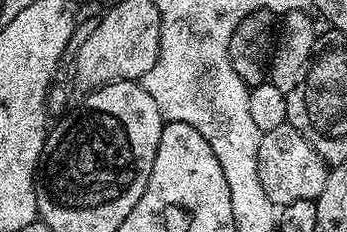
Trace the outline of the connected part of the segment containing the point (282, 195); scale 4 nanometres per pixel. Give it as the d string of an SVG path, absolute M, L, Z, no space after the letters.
M285 122L265 132L258 150L260 185L264 187L268 201L278 209L292 205L292 201L317 201L320 193L324 193L324 185L330 176L327 163L322 160L320 153L316 153L309 138L299 128L298 132L290 126L289 122Z

